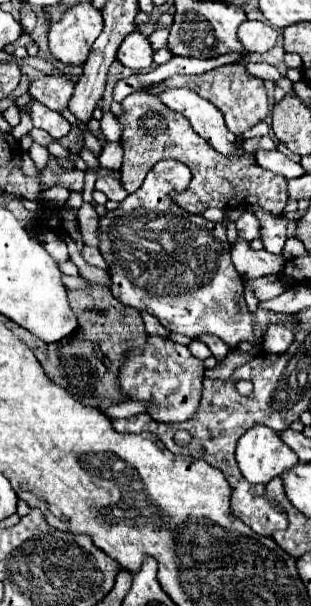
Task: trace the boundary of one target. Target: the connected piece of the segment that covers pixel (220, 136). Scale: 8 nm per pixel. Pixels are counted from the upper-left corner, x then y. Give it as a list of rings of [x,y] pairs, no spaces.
[[[166,88],[156,92],[162,104],[188,118],[192,128],[220,154],[236,154],[236,136],[228,132],[220,110],[188,88]]]

